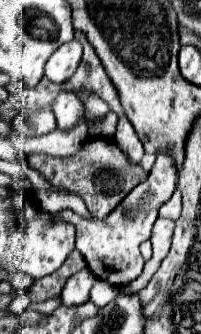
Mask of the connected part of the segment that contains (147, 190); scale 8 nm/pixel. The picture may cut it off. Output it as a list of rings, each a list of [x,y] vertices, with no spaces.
[[[158,156],[150,176],[138,184],[104,220],[96,218],[82,218],[80,216],[80,232],[76,238],[76,250],[84,256],[88,270],[108,282],[110,286],[122,288],[136,280],[144,268],[144,258],[140,254],[140,244],[150,240],[152,226],[158,218],[160,206],[174,194],[176,190],[176,168],[168,156]]]

